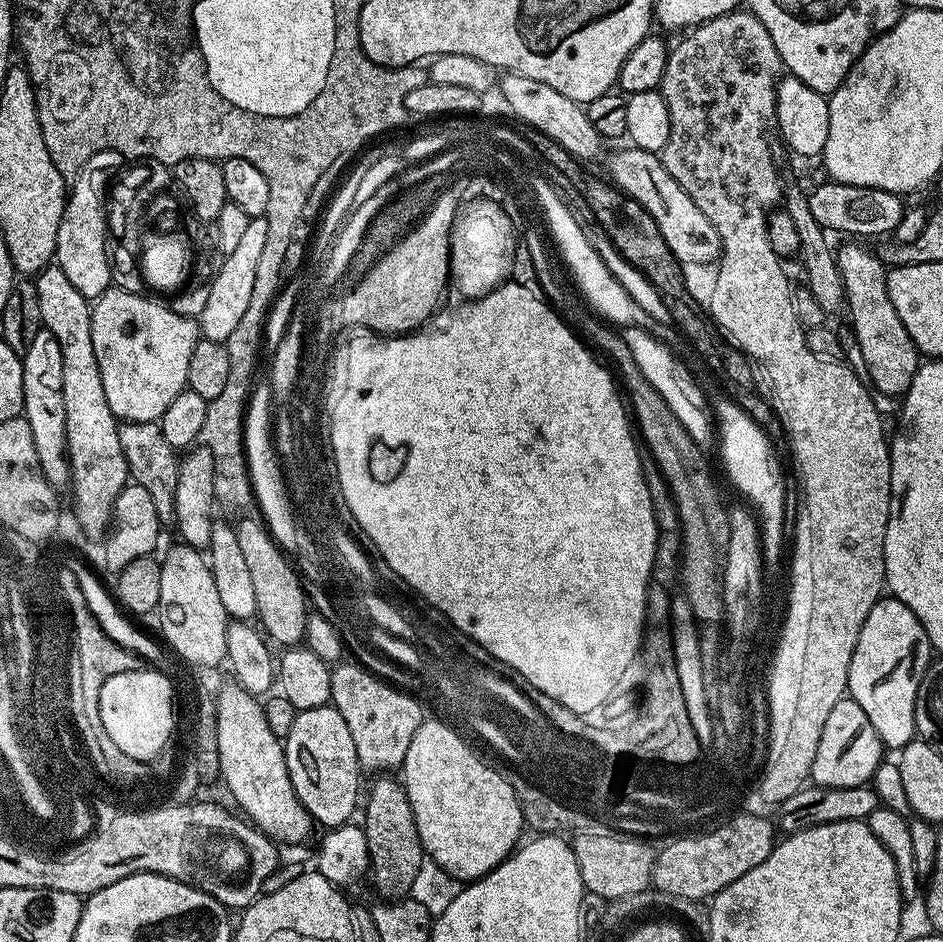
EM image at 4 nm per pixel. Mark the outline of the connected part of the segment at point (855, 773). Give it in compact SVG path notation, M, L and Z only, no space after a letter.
M843 698L830 710L825 724L821 726L821 738L817 746L810 780L813 785L822 788L862 788L876 772L880 759L886 755L886 749L880 742L880 736L870 726L870 718L850 698Z

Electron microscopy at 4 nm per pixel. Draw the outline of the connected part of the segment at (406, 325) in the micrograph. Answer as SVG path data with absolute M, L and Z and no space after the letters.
M445 188L427 216L380 259L376 271L365 271L364 281L360 280L351 289L356 296L356 318L360 318L361 329L376 334L407 334L427 325L424 323L428 315L430 320L437 311L439 300L450 284L448 239L456 212L460 209L456 203L457 193Z

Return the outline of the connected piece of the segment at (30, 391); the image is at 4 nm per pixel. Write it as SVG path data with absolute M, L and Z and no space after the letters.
M41 330L34 342L30 343L28 352L23 354L24 361L24 419L30 422L30 430L34 430L34 442L38 450L38 460L46 478L52 487L60 490L70 480L68 471L68 442L66 440L66 402L62 394L62 350L58 346L58 338L46 330Z

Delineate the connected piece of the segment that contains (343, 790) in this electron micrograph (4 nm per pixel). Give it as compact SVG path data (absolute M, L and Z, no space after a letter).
M331 706L297 711L282 743L292 789L296 791L304 811L317 825L325 824L323 827L328 830L349 823L353 819L356 799L362 796L362 769L356 759L354 738L350 738L350 730L342 714Z

